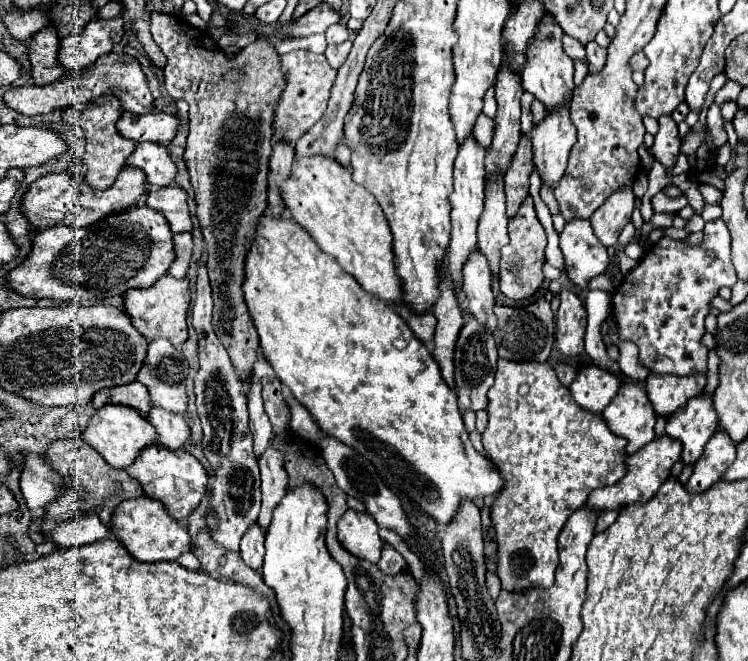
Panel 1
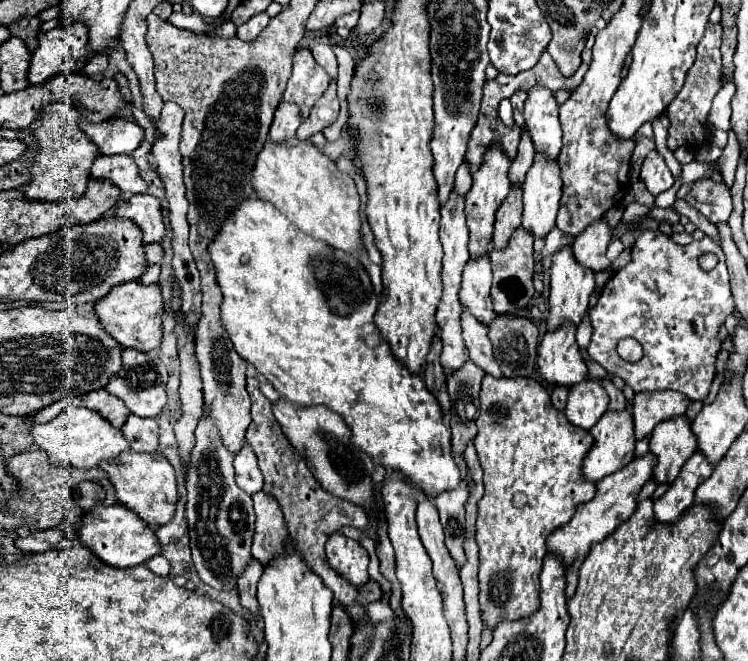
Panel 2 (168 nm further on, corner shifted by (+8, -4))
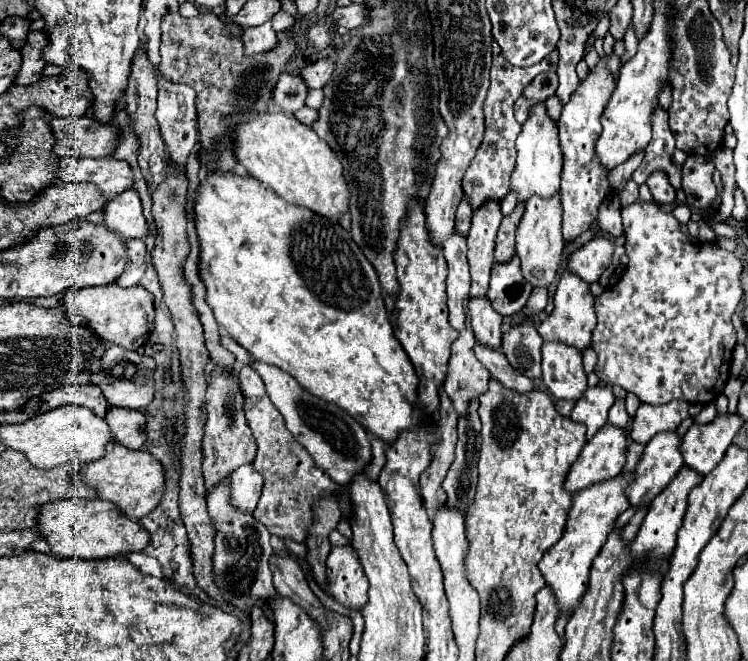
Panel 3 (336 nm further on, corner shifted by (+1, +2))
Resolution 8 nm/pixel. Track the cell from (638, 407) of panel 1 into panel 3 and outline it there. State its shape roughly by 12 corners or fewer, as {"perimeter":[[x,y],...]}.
{"perimeter":[[602,427],[570,467],[576,493],[620,475],[626,431]]}

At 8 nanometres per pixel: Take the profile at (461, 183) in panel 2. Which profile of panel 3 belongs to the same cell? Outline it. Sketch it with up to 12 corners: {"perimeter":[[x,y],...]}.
{"perimeter":[[464,199],[456,211],[456,233],[466,237],[472,209]]}

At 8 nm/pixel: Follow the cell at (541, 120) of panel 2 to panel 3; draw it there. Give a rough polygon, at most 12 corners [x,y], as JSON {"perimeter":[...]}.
{"perimeter":[[534,107],[516,139],[516,201],[558,193],[558,129]]}

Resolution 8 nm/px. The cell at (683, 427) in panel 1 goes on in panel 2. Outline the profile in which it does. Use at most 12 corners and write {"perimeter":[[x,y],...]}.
{"perimeter":[[667,419],[651,433],[653,477],[673,483],[697,451],[691,421]]}

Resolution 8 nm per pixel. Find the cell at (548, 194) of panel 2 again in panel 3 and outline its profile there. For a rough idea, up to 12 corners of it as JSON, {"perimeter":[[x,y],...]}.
{"perimeter":[[530,199],[516,255],[532,287],[550,287],[562,263],[562,205]]}

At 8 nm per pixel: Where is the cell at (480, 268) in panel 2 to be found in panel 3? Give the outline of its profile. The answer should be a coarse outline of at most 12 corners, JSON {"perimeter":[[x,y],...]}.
{"perimeter":[[470,299],[478,343],[500,349],[502,315],[486,299]]}

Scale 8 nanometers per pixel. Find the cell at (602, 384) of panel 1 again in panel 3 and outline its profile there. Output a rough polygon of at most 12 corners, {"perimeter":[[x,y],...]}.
{"perimeter":[[588,387],[572,409],[592,439],[614,405],[610,387]]}

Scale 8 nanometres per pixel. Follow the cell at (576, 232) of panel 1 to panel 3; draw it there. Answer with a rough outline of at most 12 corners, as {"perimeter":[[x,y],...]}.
{"perimeter":[[564,271],[538,333],[578,351],[592,345],[590,285]]}

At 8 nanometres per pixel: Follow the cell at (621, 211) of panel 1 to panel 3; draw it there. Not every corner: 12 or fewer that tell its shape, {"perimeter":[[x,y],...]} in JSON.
{"perimeter":[[596,235],[570,255],[568,271],[594,283],[610,265],[612,241]]}

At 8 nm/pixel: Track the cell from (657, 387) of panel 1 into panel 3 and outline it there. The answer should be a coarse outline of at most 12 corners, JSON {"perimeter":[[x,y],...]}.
{"perimeter":[[688,403],[640,405],[630,439],[648,443],[690,417]]}

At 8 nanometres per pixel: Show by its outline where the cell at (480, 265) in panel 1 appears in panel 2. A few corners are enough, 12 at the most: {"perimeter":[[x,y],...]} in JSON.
{"perimeter":[[463,309],[469,359],[485,373],[501,377],[487,327]]}

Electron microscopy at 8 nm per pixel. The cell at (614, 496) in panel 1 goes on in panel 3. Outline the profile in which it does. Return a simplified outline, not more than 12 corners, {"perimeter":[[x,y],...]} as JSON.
{"perimeter":[[634,475],[574,493],[560,541],[538,563],[560,613],[588,573]]}

